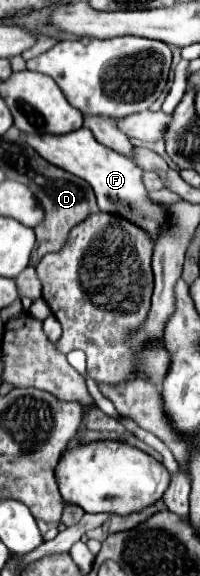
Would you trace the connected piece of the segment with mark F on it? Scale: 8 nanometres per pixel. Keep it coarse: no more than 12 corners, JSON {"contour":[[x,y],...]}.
{"contour":[[86,127],[24,135],[48,163],[88,181],[100,211],[156,239],[166,207],[142,169]]}

